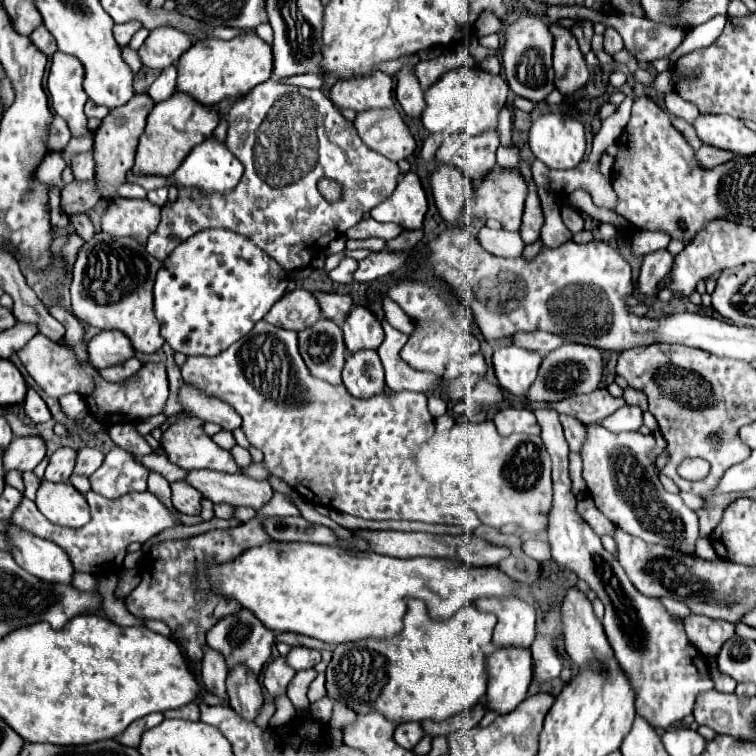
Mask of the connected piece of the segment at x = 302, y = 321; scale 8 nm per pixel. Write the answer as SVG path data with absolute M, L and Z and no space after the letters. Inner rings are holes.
M292 290L274 304L274 308L266 314L266 322L300 332L310 328L320 318L320 306L316 298L308 290Z

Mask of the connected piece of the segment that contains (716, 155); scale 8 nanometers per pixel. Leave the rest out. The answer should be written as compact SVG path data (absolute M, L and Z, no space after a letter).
M702 144L700 150L696 150L696 162L700 168L714 168L732 158L734 158L732 152L726 152L726 150L714 148L714 146L706 146L706 144Z

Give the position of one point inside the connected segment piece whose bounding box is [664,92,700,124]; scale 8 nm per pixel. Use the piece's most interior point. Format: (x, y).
(679, 107)

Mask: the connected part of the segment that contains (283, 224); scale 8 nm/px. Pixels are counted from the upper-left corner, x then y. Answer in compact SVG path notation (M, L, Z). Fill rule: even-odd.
M266 80L252 88L250 94L246 94L240 102L236 102L226 114L226 118L226 146L234 150L234 156L238 156L244 166L238 188L234 188L234 192L226 192L226 196L206 196L206 200L198 200L198 196L186 196L186 192L180 192L176 202L166 204L162 208L162 222L156 232L150 234L146 244L150 256L158 258L160 262L166 260L166 256L176 248L176 244L184 242L186 238L194 236L204 228L230 228L254 240L284 270L302 270L310 266L312 258L318 252L326 250L334 238L342 236L348 228L358 224L366 212L370 212L376 204L384 202L398 186L398 164L370 150L356 134L354 124L340 114L340 110L330 102L330 98L322 94L322 90L308 90ZM322 178L330 178L340 184L340 200L328 202L320 194L318 182Z

